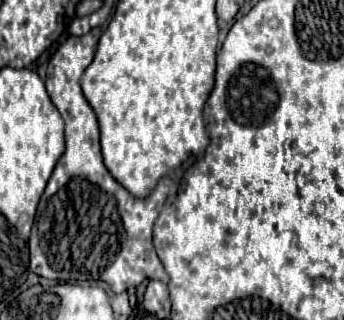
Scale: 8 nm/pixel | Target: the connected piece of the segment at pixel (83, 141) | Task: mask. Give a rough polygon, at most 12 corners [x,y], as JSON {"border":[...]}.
{"border":[[99,27],[53,53],[65,153],[39,201],[31,271],[123,293],[169,281],[151,231],[177,185],[139,199],[101,157],[79,87]]}

